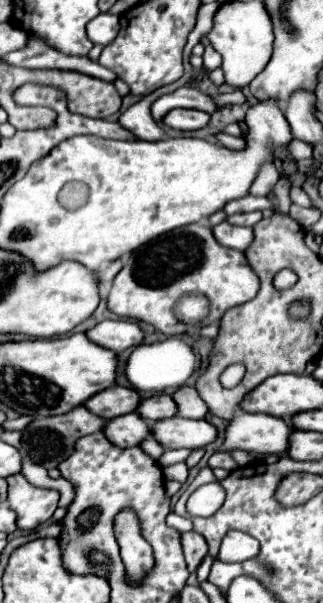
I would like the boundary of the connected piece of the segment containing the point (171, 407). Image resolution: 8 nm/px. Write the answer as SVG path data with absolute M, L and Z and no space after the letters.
M154 394L150 398L140 400L136 414L142 416L148 424L164 418L172 418L176 414L176 404L170 394Z

